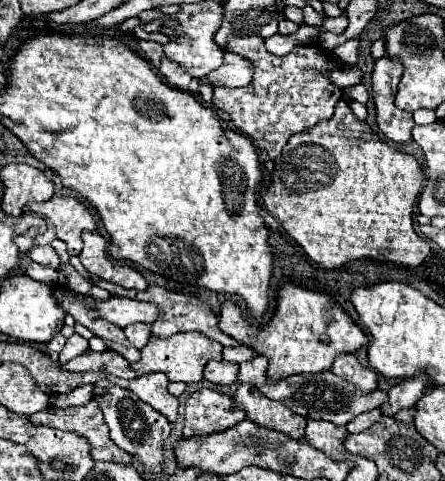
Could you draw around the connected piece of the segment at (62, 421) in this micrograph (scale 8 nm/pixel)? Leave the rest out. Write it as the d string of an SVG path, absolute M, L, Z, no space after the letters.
M92 399L80 407L48 407L46 411L38 411L34 417L28 417L34 425L48 425L78 433L86 437L90 443L90 453L94 461L112 461L112 463L130 463L132 455L114 445L108 435L108 425L102 417L98 403Z

